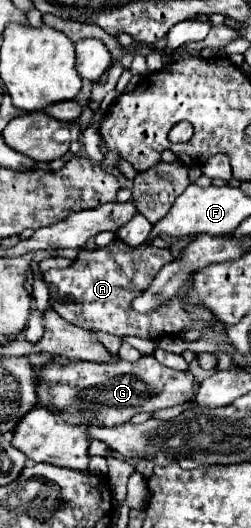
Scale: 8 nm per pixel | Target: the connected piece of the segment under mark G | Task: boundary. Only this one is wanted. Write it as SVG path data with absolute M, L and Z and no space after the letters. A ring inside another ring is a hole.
M141 356L137 362L119 360L105 364L71 362L61 366L59 362L49 362L41 368L37 394L39 404L49 406L49 410L69 424L117 426L129 422L137 412L155 412L187 402L193 394L193 376L189 372L167 368L153 356ZM65 378L73 378L73 384L61 382Z

